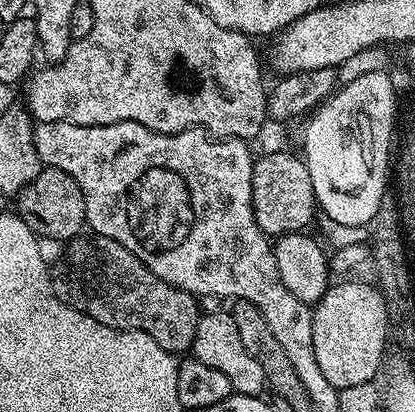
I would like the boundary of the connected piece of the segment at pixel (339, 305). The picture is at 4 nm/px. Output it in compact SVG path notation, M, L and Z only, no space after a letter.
M361 281L330 284L313 309L315 363L319 363L323 379L338 390L374 380L385 357L381 344L385 341L387 310L380 292L372 284L369 285Z

